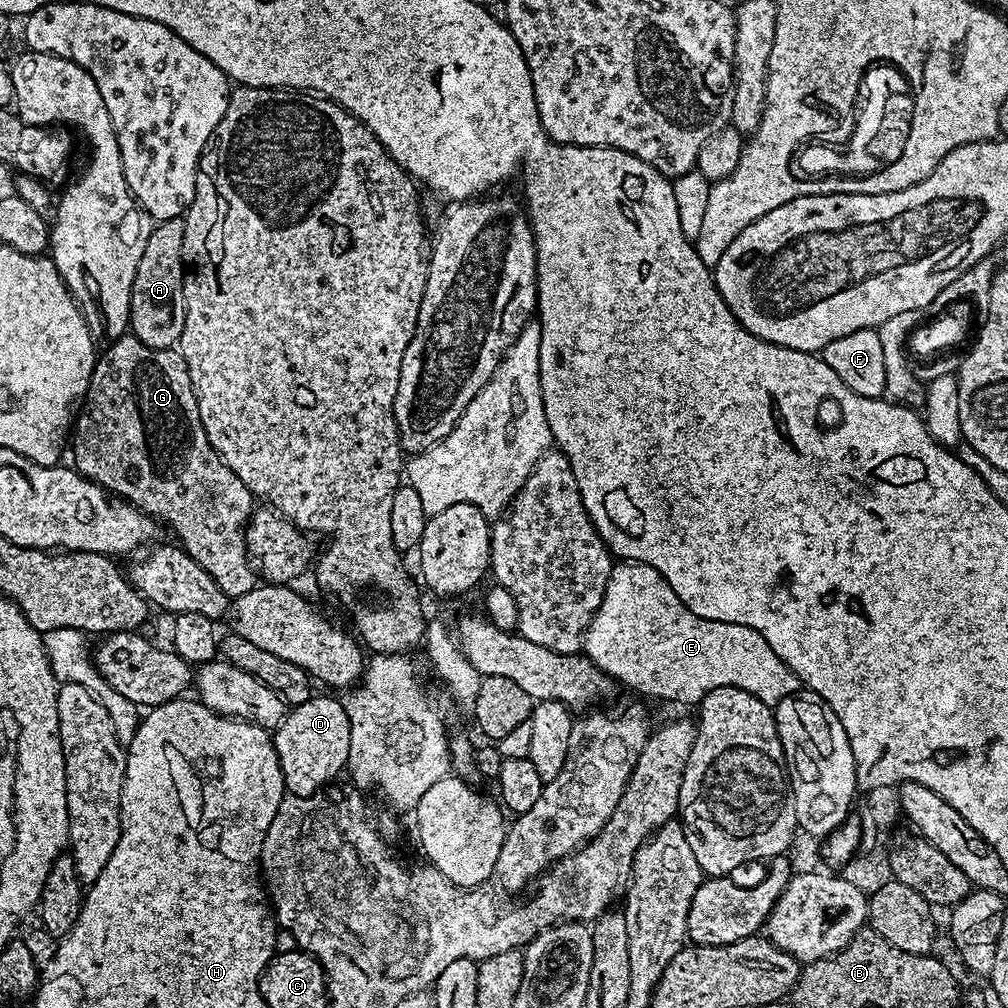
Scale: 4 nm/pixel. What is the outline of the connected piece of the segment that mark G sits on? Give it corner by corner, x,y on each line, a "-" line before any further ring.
131,334
117,336
111,343
105,352
103,349
99,353
88,393
74,421
70,456
72,452
76,471
142,509
161,525
168,524
169,530
177,536
179,547
210,574
222,594
230,598
246,594
246,590
255,588
258,583
258,572
248,555
244,537
254,511
254,497
206,438
183,354
175,347
151,348

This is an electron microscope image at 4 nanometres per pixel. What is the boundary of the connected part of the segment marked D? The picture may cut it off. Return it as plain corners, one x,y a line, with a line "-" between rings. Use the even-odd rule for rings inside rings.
320,694
313,695
313,697
302,704
295,705
286,715
279,727
273,733
273,744
279,758
279,765
282,766
284,786
289,795
296,797
313,796
321,791
327,784
327,780
332,779
340,770
341,772
347,767
349,752
350,752
350,720
349,715
346,714
344,703
341,699
334,699
330,696
320,696

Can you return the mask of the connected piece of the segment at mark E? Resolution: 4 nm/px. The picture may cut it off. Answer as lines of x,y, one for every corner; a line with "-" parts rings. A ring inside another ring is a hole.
620,562
615,565
606,582
606,594
602,606
594,614
590,626
584,632
583,655
611,676
613,681
625,684
644,696
653,696
656,700
673,700
676,704
699,705
710,690
718,686
734,686
754,694
766,705
774,706
782,698
801,691
800,680
792,673
790,666
770,650
770,642
750,626
738,626
734,622
714,622
694,614
674,594
670,582
654,570
635,562

